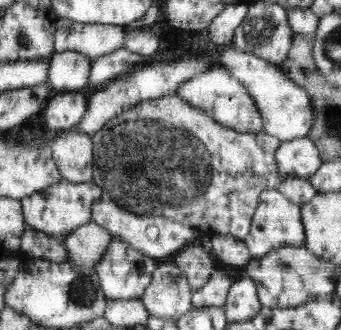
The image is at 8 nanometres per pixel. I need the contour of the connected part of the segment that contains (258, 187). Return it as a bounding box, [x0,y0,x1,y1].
[91,95,281,240]

